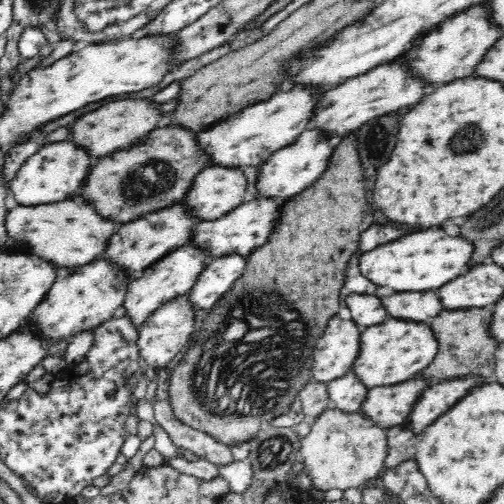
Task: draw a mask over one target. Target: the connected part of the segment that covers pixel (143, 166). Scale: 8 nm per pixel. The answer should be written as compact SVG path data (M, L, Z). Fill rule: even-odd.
M174 124L152 130L142 143L102 158L84 196L98 204L105 218L113 218L120 224L181 203L193 188L195 179L206 168L214 166L213 154L203 148L198 134L198 131Z

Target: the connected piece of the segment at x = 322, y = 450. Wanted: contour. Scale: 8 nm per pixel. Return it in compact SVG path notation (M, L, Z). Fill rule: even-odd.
M330 406L317 417L308 435L302 440L302 462L304 471L312 477L312 490L328 491L333 488L364 486L376 482L388 469L387 429L379 426L362 411L344 411Z

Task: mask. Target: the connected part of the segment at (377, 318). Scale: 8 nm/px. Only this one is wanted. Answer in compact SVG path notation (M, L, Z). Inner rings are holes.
M354 294L348 296L345 302L351 312L352 320L362 328L380 324L389 317L381 299L376 295Z

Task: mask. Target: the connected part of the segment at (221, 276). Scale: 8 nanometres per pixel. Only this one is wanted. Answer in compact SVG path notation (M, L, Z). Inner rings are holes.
M232 253L213 257L208 262L197 284L190 290L190 301L196 310L212 309L237 284L248 266L247 256Z

